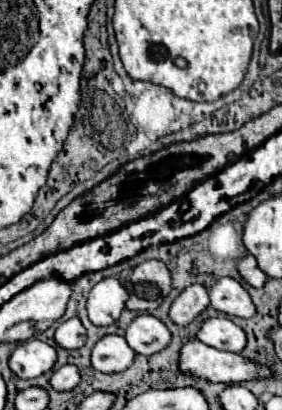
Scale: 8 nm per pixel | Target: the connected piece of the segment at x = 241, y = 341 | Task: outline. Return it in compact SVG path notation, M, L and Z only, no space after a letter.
M228 317L206 319L200 325L196 339L200 339L202 343L206 343L218 351L232 351L232 353L240 353L246 345L246 335Z

